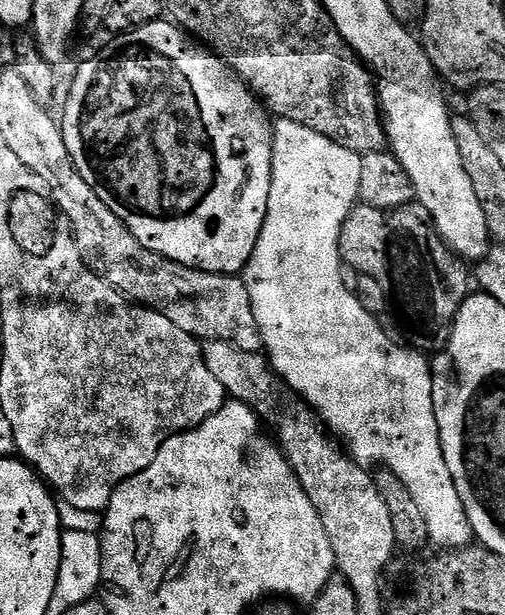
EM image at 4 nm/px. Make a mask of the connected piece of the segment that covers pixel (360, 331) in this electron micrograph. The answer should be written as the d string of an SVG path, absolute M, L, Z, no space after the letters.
M276 119L273 124L273 162L271 163L271 189L269 190L269 206L265 214L265 222L261 234L257 238L257 246L251 255L241 279L249 290L249 302L253 302L253 314L257 318L257 326L261 330L265 355L275 369L276 376L281 377L288 386L292 388L296 396L307 401L315 409L320 420L329 429L332 437L341 441L342 447L348 456L358 464L372 466L379 464L384 469L390 470L409 486L409 494L413 494L413 499L417 501L417 506L421 506L421 514L425 514L425 526L430 543L443 544L444 549L454 550L456 548L466 548L472 543L473 533L471 523L465 514L465 506L461 506L461 498L453 486L453 478L449 474L449 466L445 466L445 454L441 450L441 438L437 430L437 418L433 410L433 382L431 381L431 365L428 357L418 350L410 347L394 345L385 338L385 331L379 325L378 319L370 316L349 294L347 289L348 281L343 280L344 269L341 267L339 258L339 239L341 238L341 226L349 213L356 211L360 203L359 183L361 182L361 155L358 152L349 150L297 122Z

